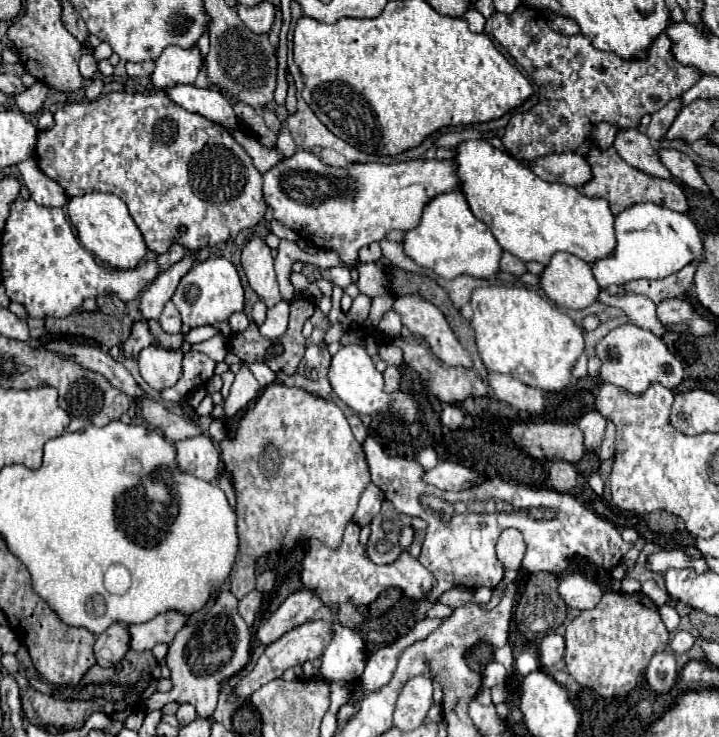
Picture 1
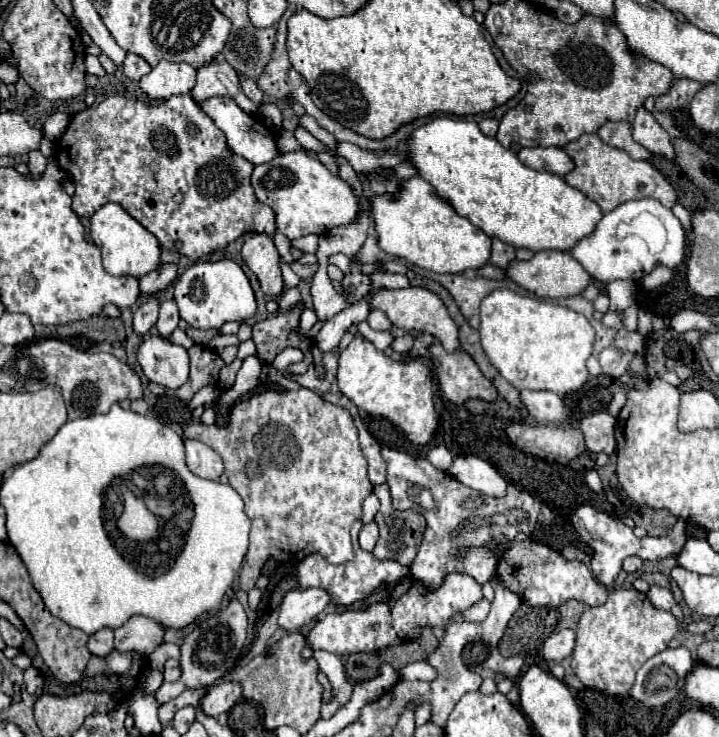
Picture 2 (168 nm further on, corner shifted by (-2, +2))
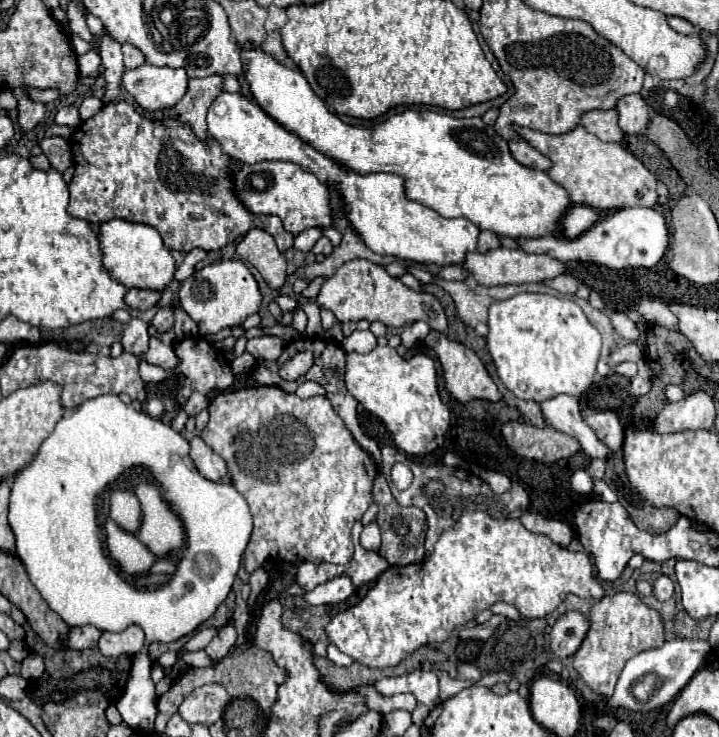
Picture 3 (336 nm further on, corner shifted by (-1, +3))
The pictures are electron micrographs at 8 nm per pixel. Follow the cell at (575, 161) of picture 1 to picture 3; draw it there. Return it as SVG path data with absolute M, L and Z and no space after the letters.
M510 140L508 144L510 144L510 154L522 166L544 170L544 172L550 168L552 162L544 154L540 154L536 148L532 148L528 142L524 142L524 140Z

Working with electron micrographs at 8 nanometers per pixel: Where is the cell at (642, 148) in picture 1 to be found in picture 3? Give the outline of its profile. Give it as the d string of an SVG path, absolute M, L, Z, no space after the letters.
M588 110L580 116L580 124L604 142L620 142L624 138L614 110Z

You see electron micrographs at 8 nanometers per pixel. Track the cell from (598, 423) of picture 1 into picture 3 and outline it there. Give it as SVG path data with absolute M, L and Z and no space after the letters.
M610 410L594 412L594 414L586 416L586 422L598 434L598 438L602 442L606 442L606 446L610 446L612 450L618 450L618 446L622 446L624 428L614 412L610 412Z

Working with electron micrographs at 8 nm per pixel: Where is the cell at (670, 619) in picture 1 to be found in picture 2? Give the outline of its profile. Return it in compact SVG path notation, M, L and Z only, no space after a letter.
M651 587L647 597L657 609L663 609L663 611L671 611L671 607L675 605L673 593L669 589L663 589L663 587Z

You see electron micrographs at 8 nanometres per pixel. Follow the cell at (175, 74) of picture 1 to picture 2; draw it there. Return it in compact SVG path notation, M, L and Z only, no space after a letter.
M161 61L157 67L151 69L149 75L141 77L141 89L153 99L167 99L171 95L191 93L195 85L197 69L185 61Z

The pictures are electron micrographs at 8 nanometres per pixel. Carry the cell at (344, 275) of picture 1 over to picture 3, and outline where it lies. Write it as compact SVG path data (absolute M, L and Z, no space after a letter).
M308 228L308 230L304 230L304 232L300 232L300 234L296 236L294 248L296 248L296 250L302 250L302 252L310 252L312 246L316 244L316 240L318 240L320 236L322 236L322 230L318 230L318 228Z

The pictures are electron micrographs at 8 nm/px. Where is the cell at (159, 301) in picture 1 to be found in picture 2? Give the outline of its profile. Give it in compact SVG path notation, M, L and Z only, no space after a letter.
M149 295L141 301L141 305L137 307L137 311L133 313L133 327L135 333L139 335L147 335L149 329L157 323L159 317L159 297L157 295Z

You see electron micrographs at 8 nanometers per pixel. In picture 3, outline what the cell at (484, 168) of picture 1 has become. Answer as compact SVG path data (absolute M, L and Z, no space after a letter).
M244 42L240 46L240 58L244 64L244 78L248 80L250 94L254 102L270 114L280 126L298 134L304 142L308 142L314 150L338 160L342 166L350 168L356 174L370 172L390 172L404 178L404 192L408 200L420 202L432 210L436 210L444 218L464 216L474 222L480 230L492 230L500 236L510 238L540 238L558 232L558 218L572 206L570 198L566 198L566 190L552 182L546 172L530 170L518 164L510 150L508 142L496 134L492 126L486 126L482 118L454 118L450 114L440 114L432 110L410 110L396 112L390 118L374 124L374 126L354 126L346 124L332 114L324 100L320 100L310 88L308 80L300 70L292 70L280 64L272 54L266 54L262 46L254 46L252 42Z

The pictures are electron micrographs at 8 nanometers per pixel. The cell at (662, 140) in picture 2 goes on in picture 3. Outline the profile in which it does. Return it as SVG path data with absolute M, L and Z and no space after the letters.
M628 94L618 98L614 110L618 112L618 126L626 134L642 134L650 122L650 108L640 94Z

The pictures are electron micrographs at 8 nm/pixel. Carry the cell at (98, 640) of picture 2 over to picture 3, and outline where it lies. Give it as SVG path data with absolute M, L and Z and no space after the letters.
M72 626L66 634L66 646L70 650L86 650L94 648L100 638L100 630L94 626Z

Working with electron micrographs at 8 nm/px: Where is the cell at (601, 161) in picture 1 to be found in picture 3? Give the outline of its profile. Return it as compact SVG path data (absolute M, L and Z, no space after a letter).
M512 126L530 146L550 158L552 166L546 174L560 184L572 204L584 204L594 210L612 210L626 206L654 206L658 202L656 176L628 150L616 142L602 142L584 126L576 126L566 134L544 134L532 128Z

